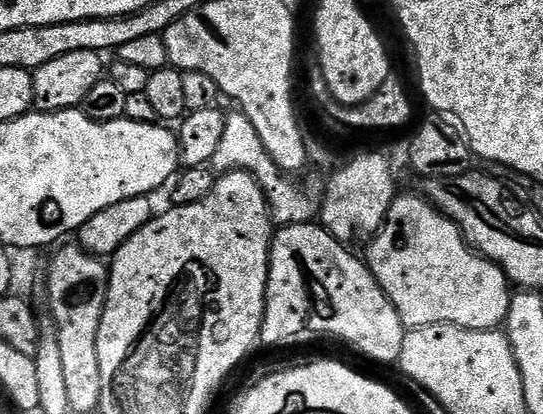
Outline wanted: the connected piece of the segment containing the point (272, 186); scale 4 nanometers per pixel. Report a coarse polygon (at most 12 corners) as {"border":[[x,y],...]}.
{"border":[[241,112],[226,114],[215,175],[248,172],[279,227],[313,223],[319,195],[268,156]]}

